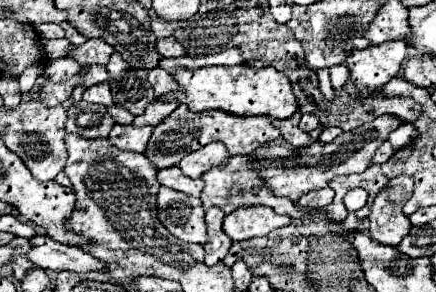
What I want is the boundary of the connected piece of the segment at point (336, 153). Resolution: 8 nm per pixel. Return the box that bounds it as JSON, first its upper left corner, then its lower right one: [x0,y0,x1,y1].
[249,114,401,202]

